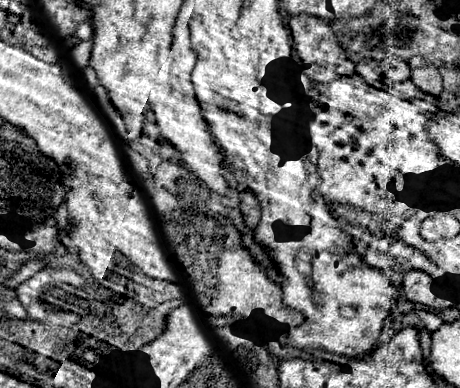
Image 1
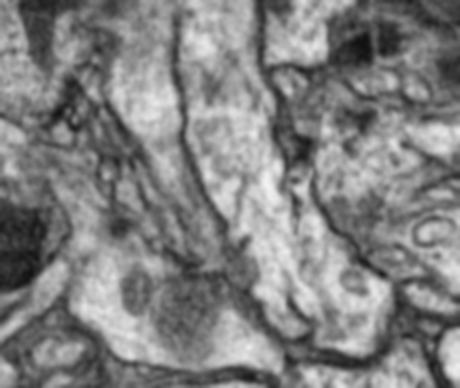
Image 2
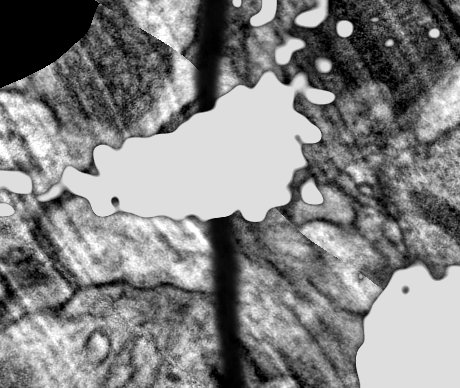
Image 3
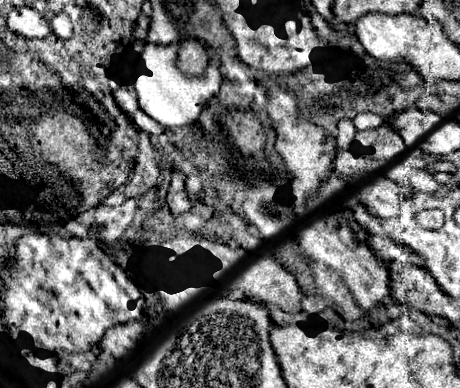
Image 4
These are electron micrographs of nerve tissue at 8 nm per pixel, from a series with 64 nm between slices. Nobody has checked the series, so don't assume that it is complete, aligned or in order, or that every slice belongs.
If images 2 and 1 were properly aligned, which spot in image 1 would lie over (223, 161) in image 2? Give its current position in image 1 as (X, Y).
(232, 102)

